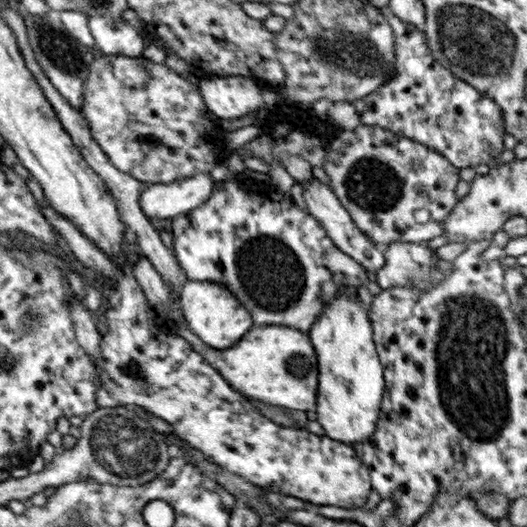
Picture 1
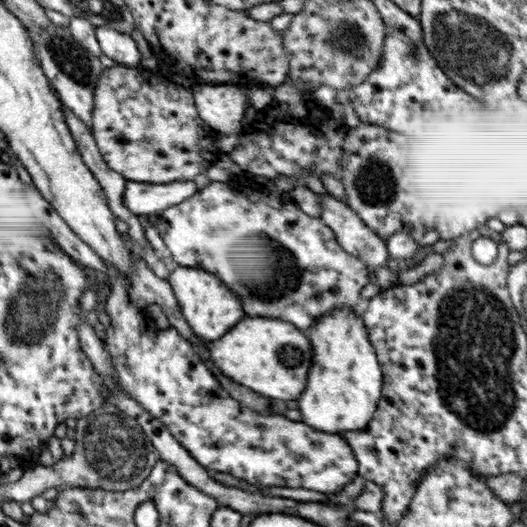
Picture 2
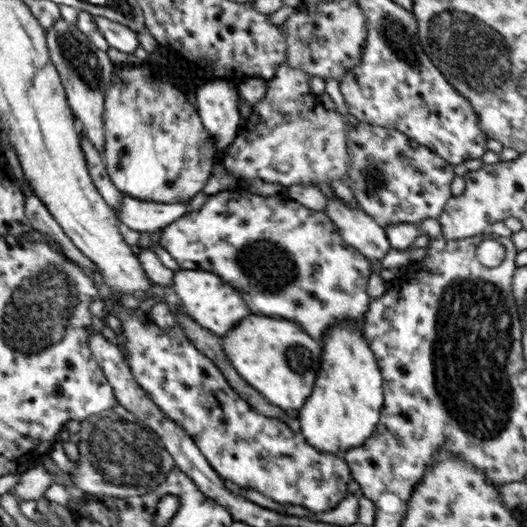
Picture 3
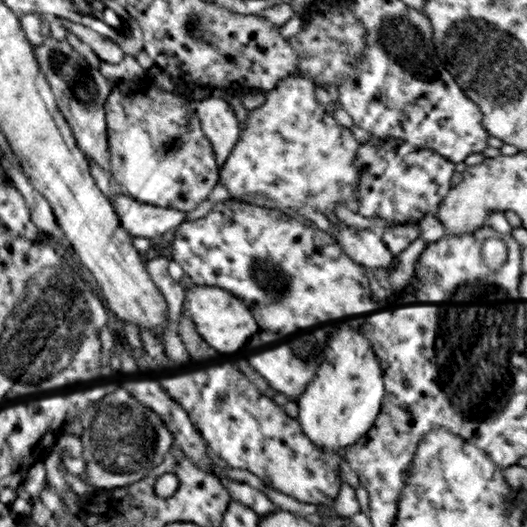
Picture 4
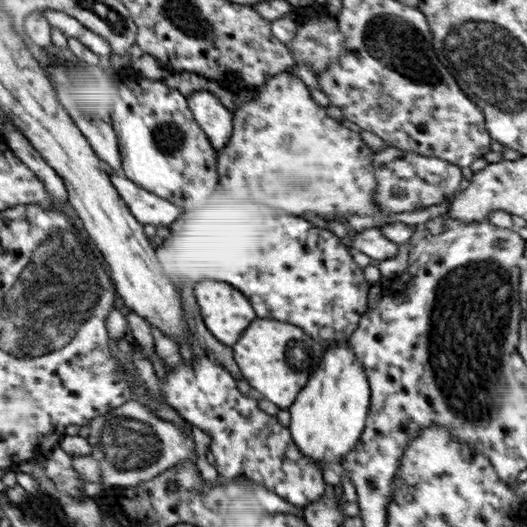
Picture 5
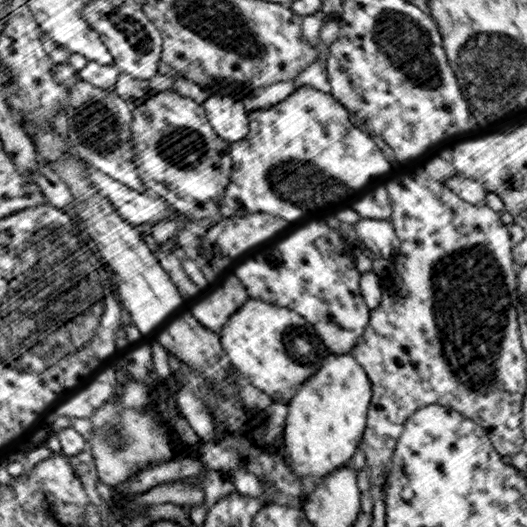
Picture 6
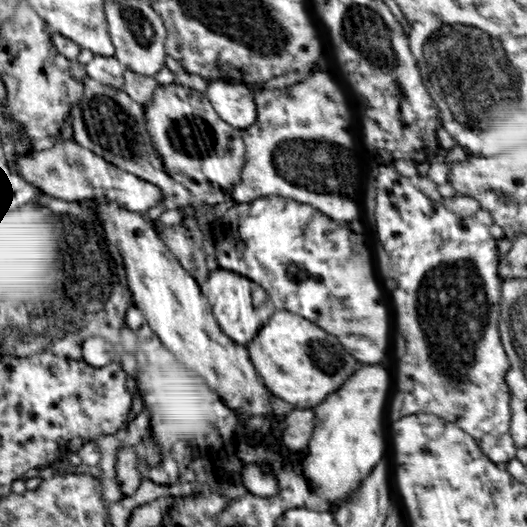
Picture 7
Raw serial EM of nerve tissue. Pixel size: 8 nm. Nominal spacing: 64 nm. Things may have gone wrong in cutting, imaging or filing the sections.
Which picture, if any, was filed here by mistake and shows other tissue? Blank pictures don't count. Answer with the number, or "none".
none

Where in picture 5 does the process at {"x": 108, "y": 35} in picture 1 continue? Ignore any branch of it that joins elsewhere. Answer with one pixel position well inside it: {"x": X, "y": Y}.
{"x": 72, "y": 29}

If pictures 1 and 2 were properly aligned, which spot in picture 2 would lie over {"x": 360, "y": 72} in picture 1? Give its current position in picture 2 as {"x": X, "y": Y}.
{"x": 359, "y": 61}

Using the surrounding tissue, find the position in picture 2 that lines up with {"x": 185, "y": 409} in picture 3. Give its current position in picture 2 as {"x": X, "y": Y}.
{"x": 174, "y": 409}

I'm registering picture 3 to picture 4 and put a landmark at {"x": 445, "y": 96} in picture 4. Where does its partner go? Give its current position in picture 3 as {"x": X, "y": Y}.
{"x": 435, "y": 91}

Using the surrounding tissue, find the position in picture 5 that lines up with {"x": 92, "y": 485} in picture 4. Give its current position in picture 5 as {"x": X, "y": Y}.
{"x": 96, "y": 480}

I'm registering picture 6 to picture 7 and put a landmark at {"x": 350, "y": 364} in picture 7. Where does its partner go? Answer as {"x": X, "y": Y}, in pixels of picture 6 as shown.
{"x": 327, "y": 356}

